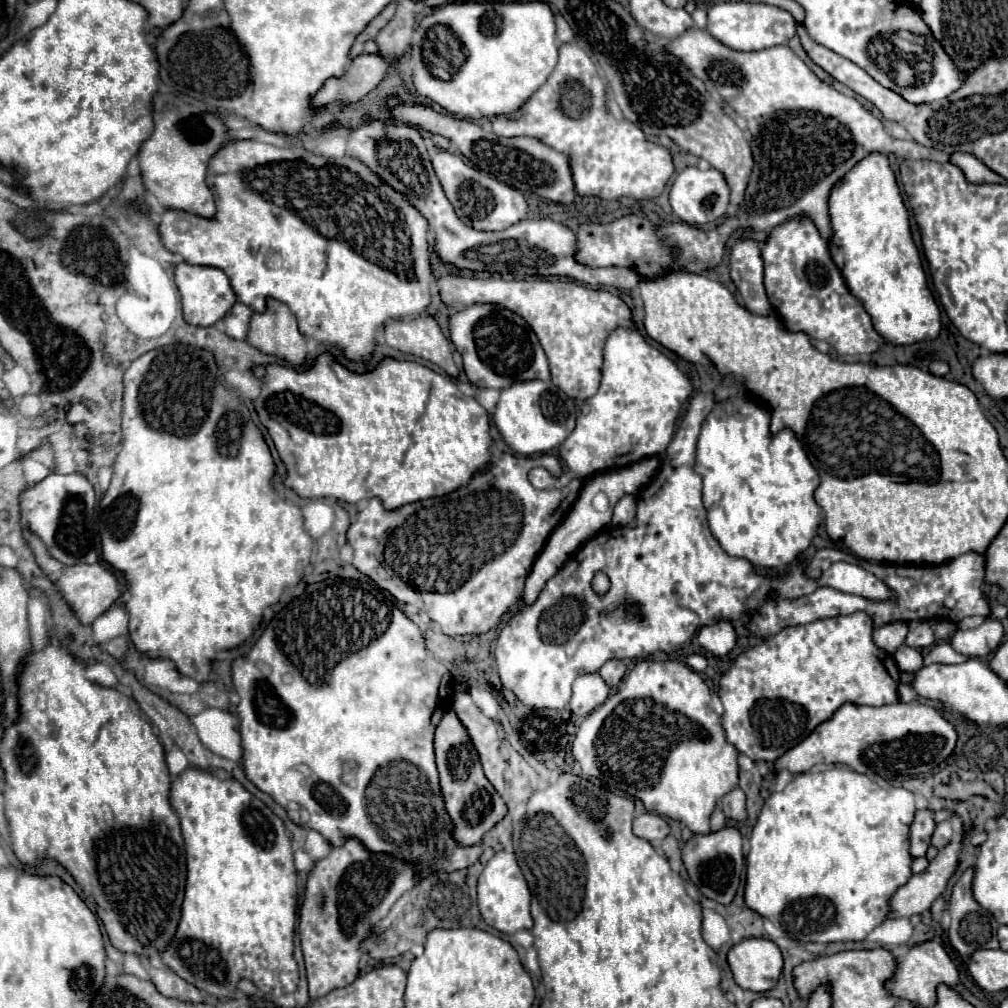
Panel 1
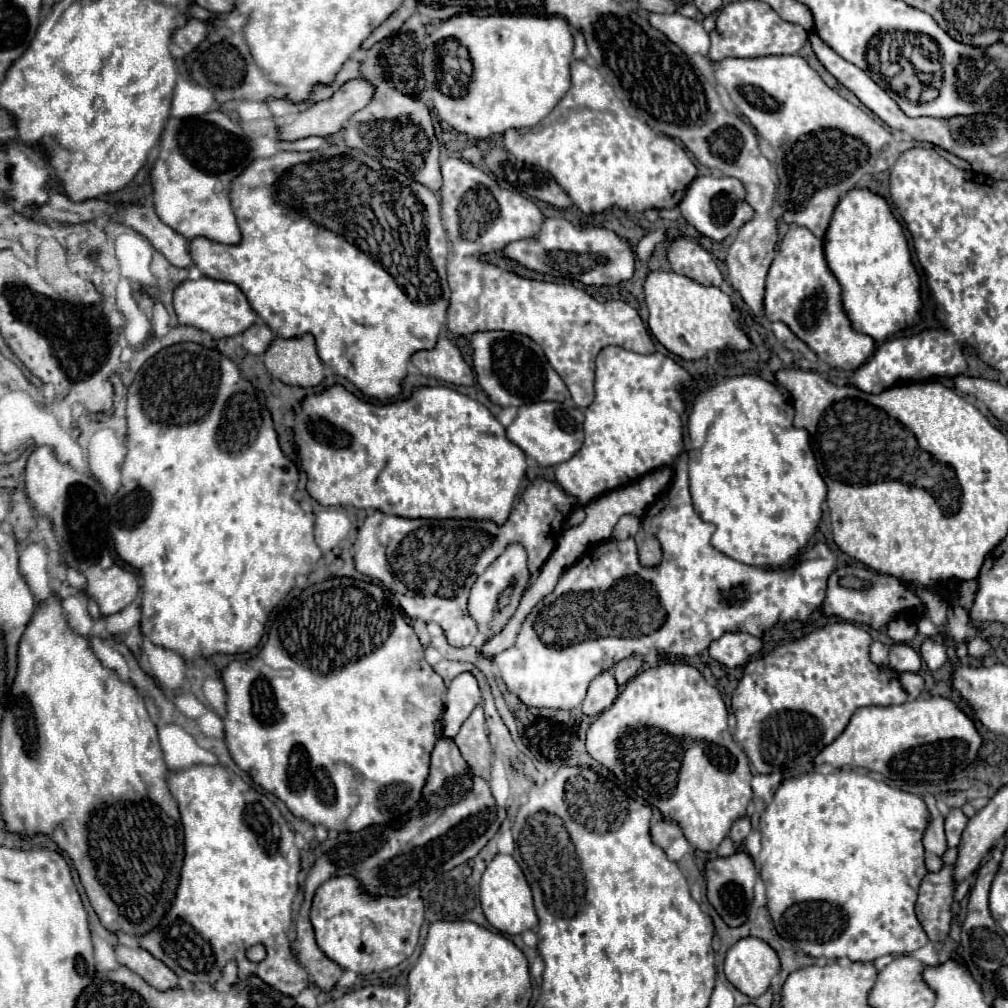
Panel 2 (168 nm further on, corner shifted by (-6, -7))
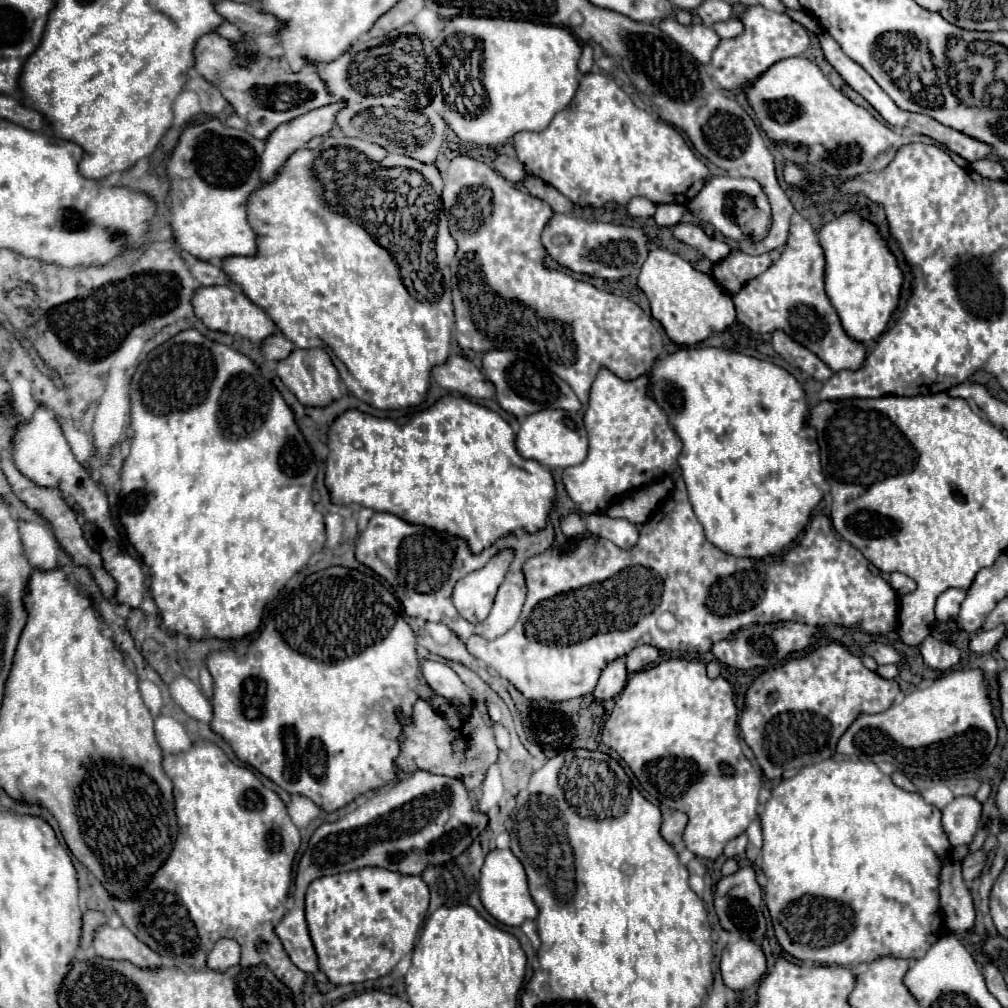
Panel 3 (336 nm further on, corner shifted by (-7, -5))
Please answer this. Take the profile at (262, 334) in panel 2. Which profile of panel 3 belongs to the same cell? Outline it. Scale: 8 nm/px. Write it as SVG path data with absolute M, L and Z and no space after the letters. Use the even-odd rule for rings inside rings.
M274 334L262 342L264 358L272 362L284 360L292 350L294 350L294 344L288 338L284 338L284 334Z

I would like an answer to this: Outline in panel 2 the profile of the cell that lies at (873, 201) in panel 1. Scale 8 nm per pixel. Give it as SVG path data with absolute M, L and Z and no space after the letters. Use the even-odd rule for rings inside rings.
M853 188L845 194L845 198L837 204L833 212L833 220L825 234L825 258L831 272L837 276L841 284L843 308L849 320L855 324L855 330L869 334L877 342L885 342L889 336L917 326L921 322L921 280L919 272L911 262L909 244L903 232L903 226L893 216L889 202L885 196L869 190L869 188Z

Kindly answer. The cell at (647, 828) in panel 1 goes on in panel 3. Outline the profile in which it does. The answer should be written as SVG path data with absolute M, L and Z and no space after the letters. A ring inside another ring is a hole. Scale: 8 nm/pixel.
M672 812L664 822L662 822L662 838L670 844L678 844L682 840L682 834L684 834L684 828L688 824L688 816L684 812Z

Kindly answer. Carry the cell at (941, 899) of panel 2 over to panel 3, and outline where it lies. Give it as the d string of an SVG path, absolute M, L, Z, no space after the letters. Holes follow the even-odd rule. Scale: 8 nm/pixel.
M976 850L972 852L970 856L966 856L964 864L962 864L962 874L964 874L964 880L970 882L974 880L986 866L986 860L988 860L988 854L982 852L982 850Z

